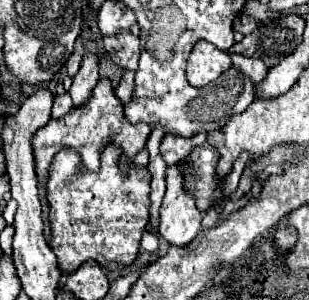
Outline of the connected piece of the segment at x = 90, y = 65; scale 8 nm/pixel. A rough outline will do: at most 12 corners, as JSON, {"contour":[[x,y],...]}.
{"contour":[[86,42],[68,90],[82,106],[98,84],[98,48]]}

